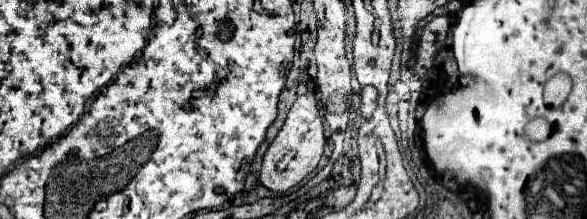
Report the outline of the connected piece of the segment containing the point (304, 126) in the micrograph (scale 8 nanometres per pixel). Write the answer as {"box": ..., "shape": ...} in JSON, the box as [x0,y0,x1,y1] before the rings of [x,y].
{"box":[260,94,326,194],"shape":[[[304,94],[294,102],[282,130],[270,142],[270,148],[264,154],[260,182],[272,192],[280,194],[288,192],[318,166],[324,152],[324,144],[326,136],[324,136],[324,122],[322,122],[322,112],[318,108],[318,100],[314,94]]]}

